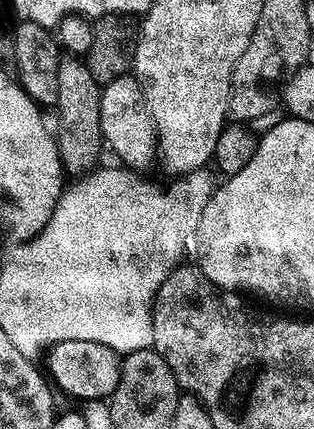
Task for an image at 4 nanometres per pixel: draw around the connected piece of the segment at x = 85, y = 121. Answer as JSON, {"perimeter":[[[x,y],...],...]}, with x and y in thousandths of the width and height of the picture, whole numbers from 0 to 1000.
{"perimeter":[[[255,131],[194,133],[185,149],[185,233],[172,263],[191,273],[191,305],[175,305],[178,343],[191,350],[191,380],[217,410],[264,410],[303,394],[318,368],[325,315],[318,308],[322,193],[299,186],[277,142]]]}

